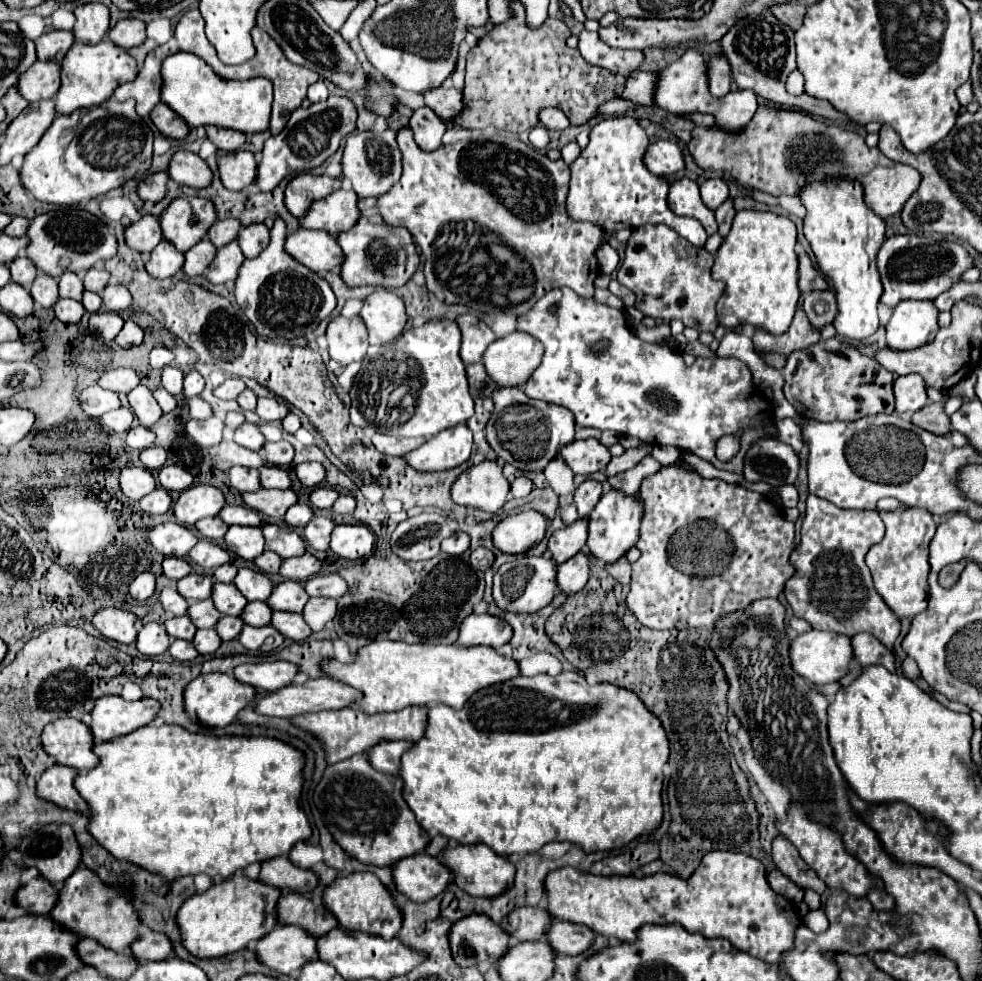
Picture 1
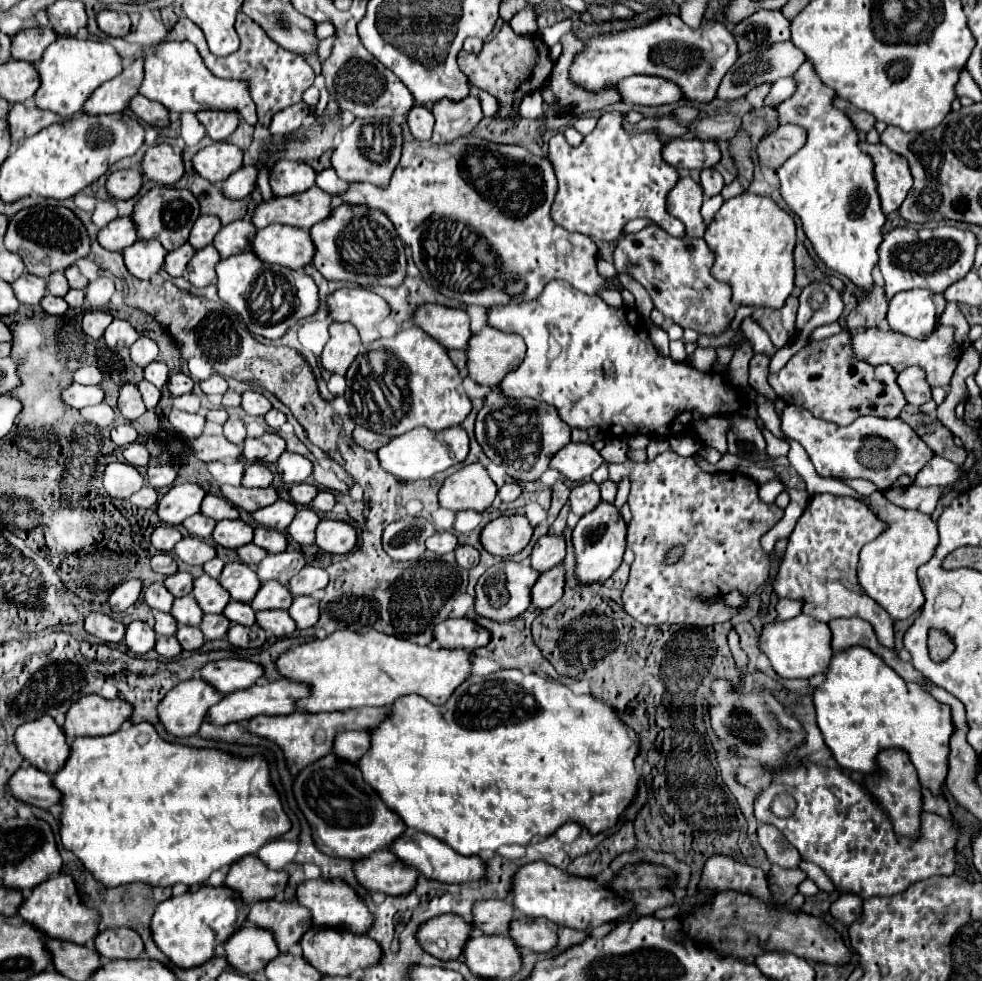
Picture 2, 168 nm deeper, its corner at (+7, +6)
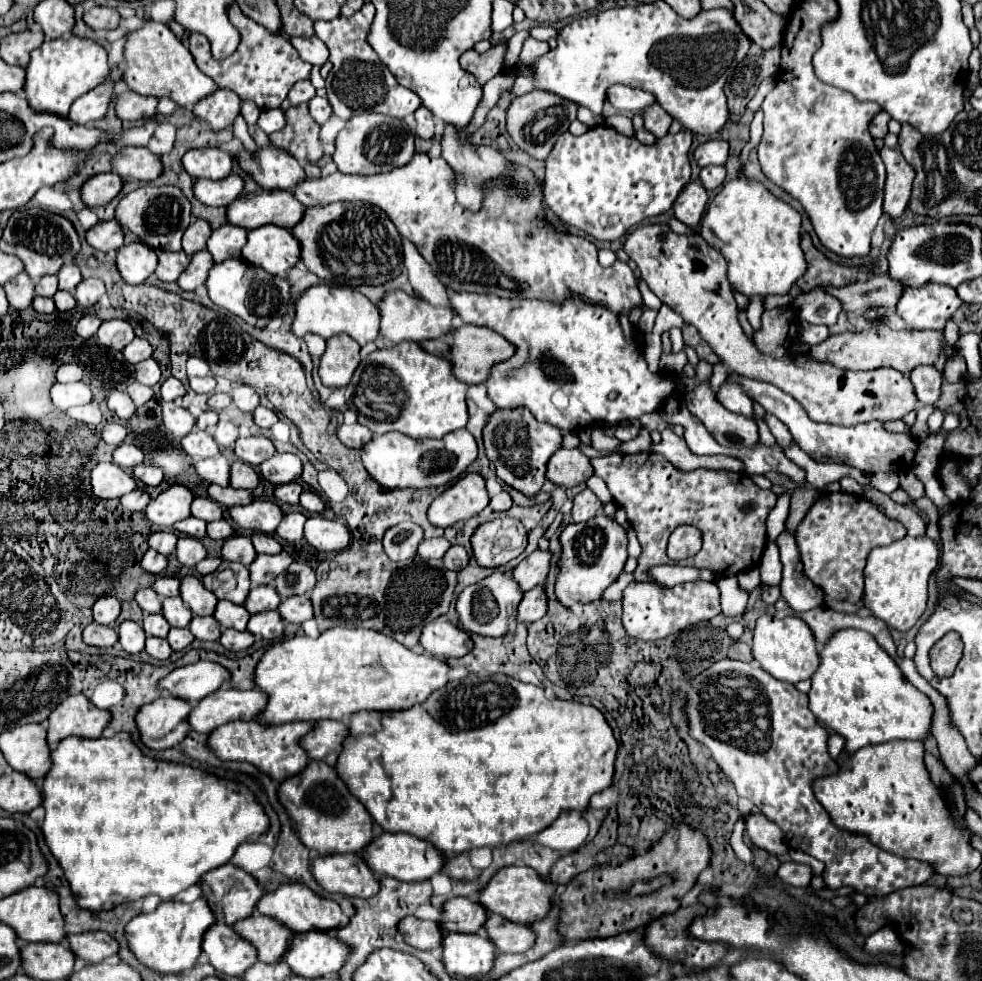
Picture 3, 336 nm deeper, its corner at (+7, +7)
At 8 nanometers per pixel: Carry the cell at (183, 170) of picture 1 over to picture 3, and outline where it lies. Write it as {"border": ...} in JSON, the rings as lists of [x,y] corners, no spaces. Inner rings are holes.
{"border":[[[124,147],[112,157],[112,171],[124,179],[154,181],[162,175],[162,161],[146,147]]]}

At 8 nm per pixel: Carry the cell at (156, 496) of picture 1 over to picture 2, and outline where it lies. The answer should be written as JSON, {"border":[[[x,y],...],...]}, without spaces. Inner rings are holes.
{"border":[[[144,486],[130,496],[130,502],[138,508],[152,508],[156,504],[156,498],[158,498],[156,490],[152,486]]]}

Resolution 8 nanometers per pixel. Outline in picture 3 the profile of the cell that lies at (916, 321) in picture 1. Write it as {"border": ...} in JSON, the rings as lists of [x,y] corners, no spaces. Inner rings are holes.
{"border":[[[928,283],[924,287],[906,287],[898,301],[898,315],[916,331],[944,329],[946,319],[962,305],[956,291],[944,285]]]}

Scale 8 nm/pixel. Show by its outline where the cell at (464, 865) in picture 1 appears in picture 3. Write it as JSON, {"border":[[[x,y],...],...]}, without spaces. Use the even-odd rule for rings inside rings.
{"border":[[[402,833],[378,835],[364,849],[364,859],[368,861],[370,869],[376,875],[396,877],[400,881],[426,881],[446,865],[446,857],[442,857],[442,853],[436,847],[430,847],[430,843],[426,843],[424,839],[414,839],[414,835],[402,835]]]}

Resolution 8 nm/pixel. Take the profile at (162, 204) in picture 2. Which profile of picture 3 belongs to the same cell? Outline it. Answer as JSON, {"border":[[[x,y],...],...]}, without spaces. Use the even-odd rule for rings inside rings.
{"border":[[[144,185],[124,195],[116,207],[116,219],[126,235],[126,243],[142,241],[154,249],[182,251],[182,235],[190,223],[190,201],[178,187]]]}

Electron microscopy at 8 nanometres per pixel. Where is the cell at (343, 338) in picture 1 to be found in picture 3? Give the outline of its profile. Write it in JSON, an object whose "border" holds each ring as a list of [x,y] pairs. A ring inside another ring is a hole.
{"border":[[[334,335],[326,341],[326,351],[320,361],[320,379],[328,387],[342,387],[350,383],[354,369],[360,363],[360,345],[350,335]]]}

